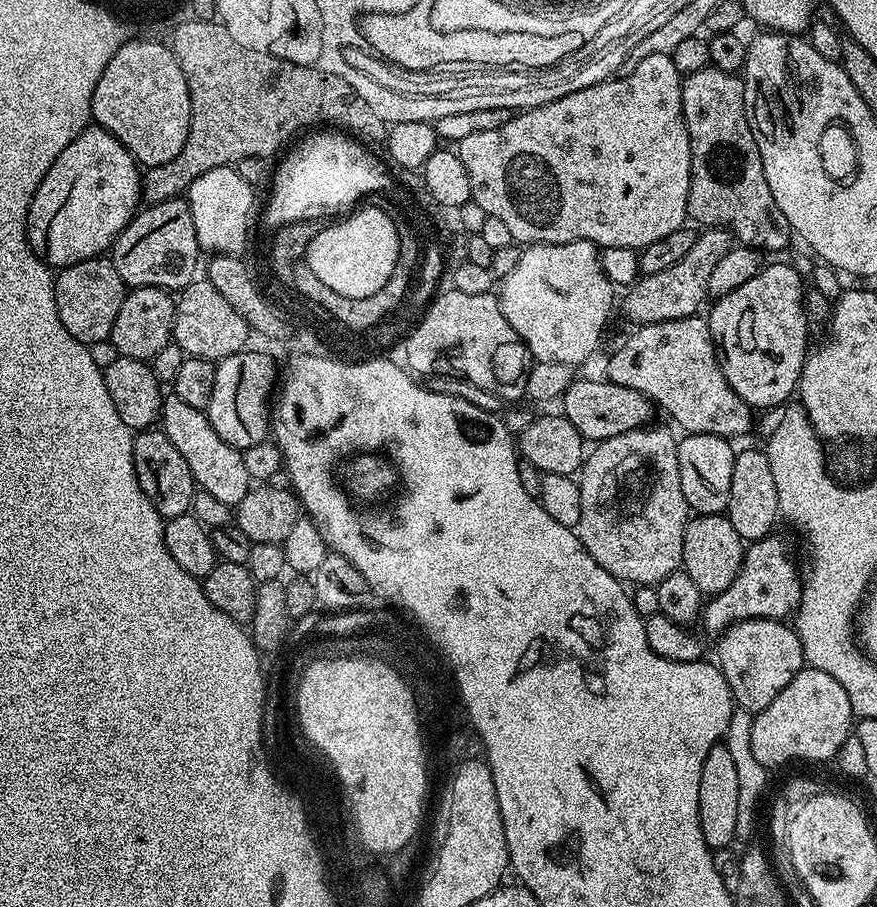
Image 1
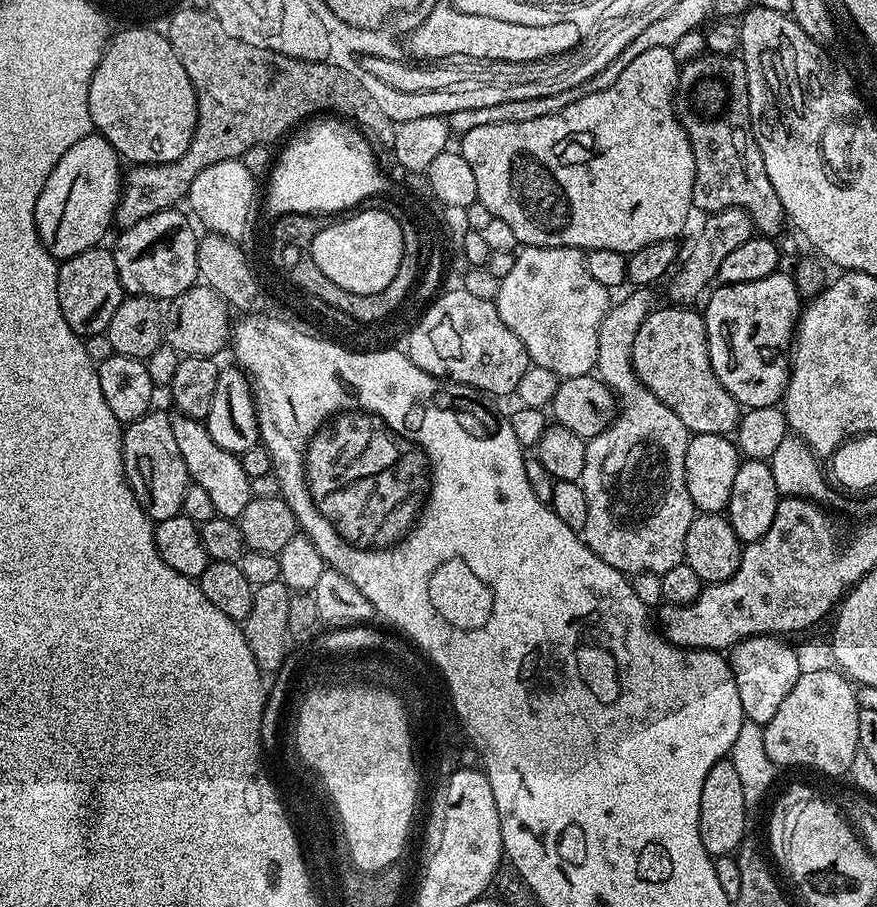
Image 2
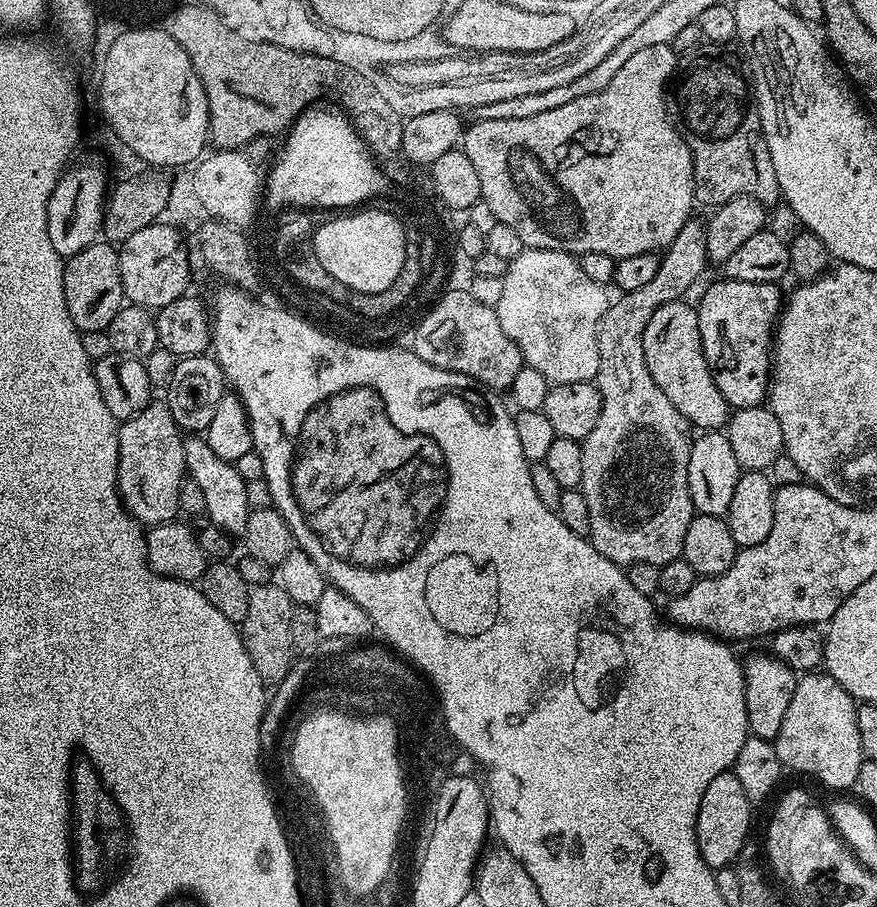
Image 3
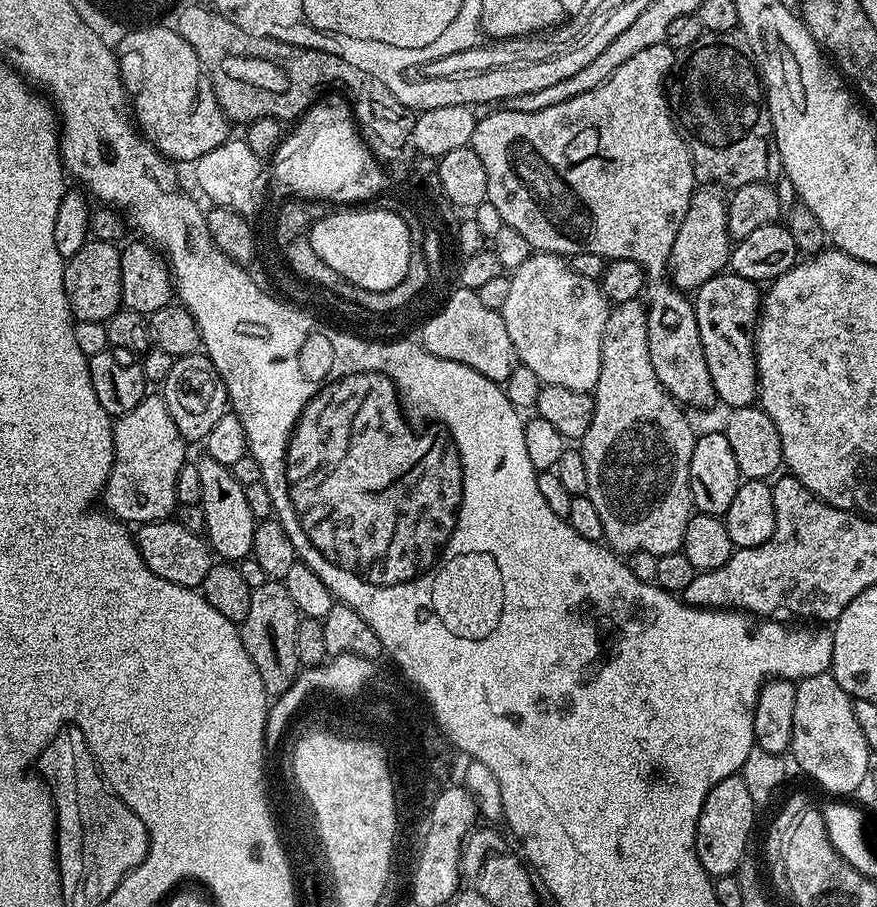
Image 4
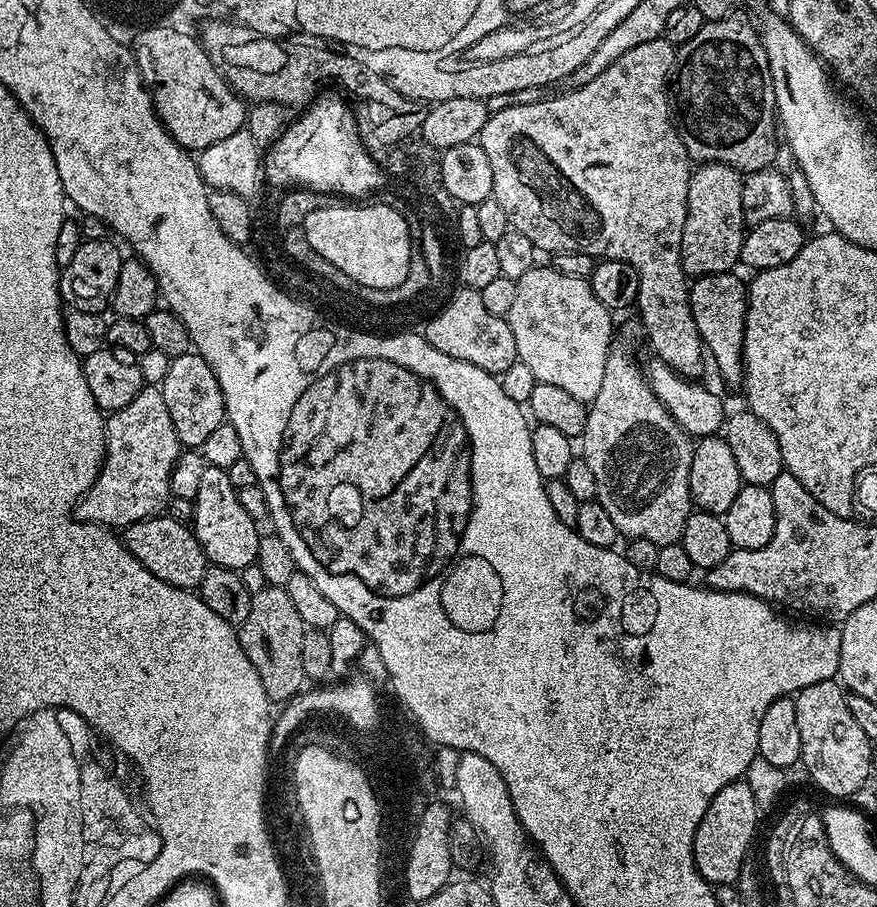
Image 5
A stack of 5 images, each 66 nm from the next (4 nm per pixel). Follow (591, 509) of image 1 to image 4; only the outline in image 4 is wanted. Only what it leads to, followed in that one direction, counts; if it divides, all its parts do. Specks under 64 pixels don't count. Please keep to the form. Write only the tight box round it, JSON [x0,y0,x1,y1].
[578,186,733,556]

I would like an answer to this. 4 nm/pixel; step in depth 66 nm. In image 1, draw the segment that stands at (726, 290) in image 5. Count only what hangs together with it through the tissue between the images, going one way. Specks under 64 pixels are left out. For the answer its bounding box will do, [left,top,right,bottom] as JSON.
[706,263,810,410]

